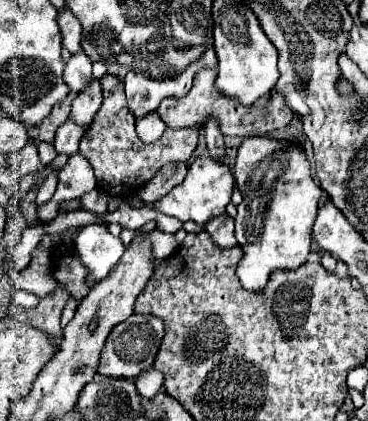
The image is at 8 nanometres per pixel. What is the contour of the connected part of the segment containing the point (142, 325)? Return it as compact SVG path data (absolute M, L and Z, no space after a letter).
M133 313L127 321L115 325L115 329L111 329L111 333L105 341L105 347L101 349L99 373L105 377L135 379L141 371L153 367L153 361L155 361L155 355L157 355L163 335L165 335L165 325L159 317Z

